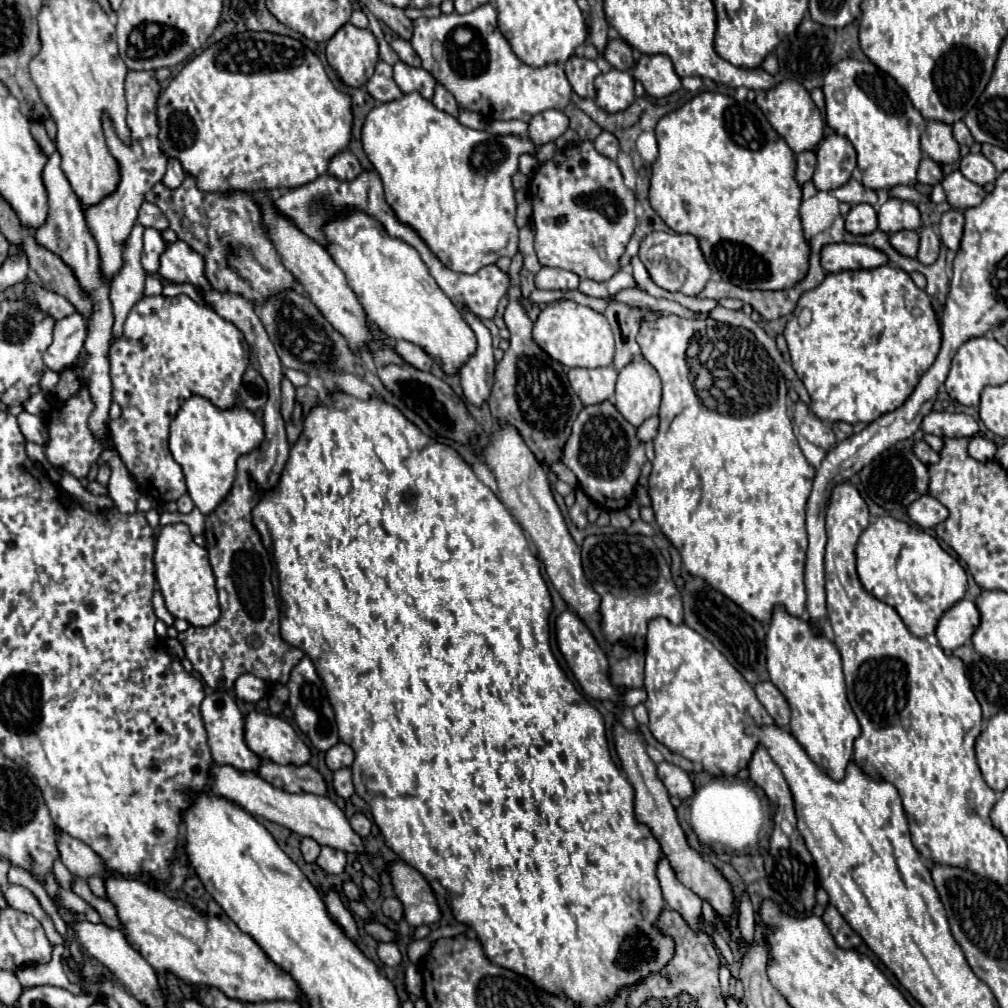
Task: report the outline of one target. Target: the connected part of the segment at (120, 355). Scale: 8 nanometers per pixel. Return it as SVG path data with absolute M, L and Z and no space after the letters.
M188 295L178 297L144 297L136 303L126 319L124 335L112 343L110 351L110 377L112 377L112 401L122 407L122 417L118 421L110 421L112 439L116 451L124 465L128 467L132 479L138 483L140 491L152 497L158 503L178 501L186 493L182 467L174 461L168 447L168 429L170 423L190 395L202 395L210 399L216 407L228 409L236 401L236 391L242 383L242 375L248 367L246 349L242 345L242 333L216 315L208 305L192 301Z

